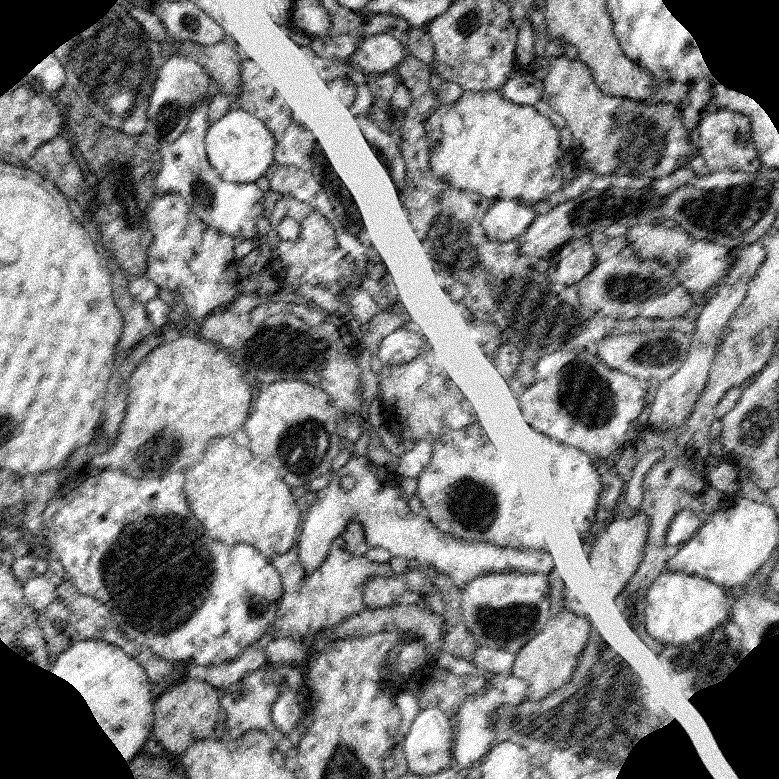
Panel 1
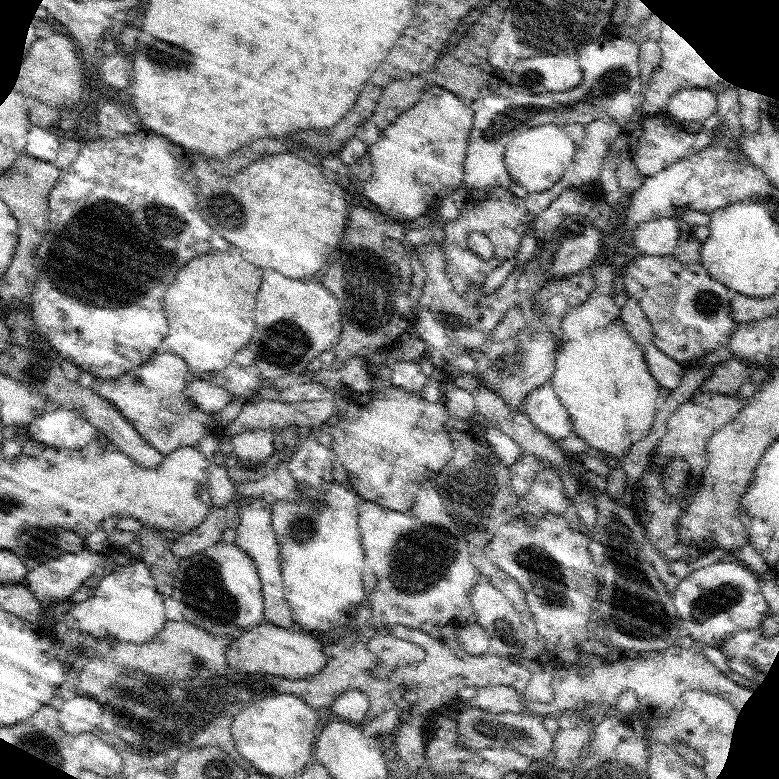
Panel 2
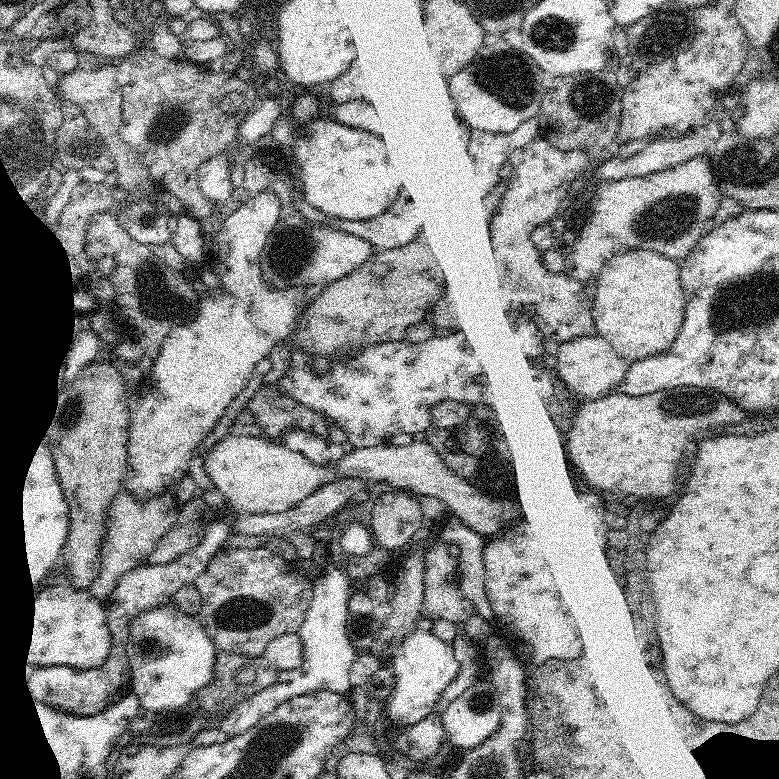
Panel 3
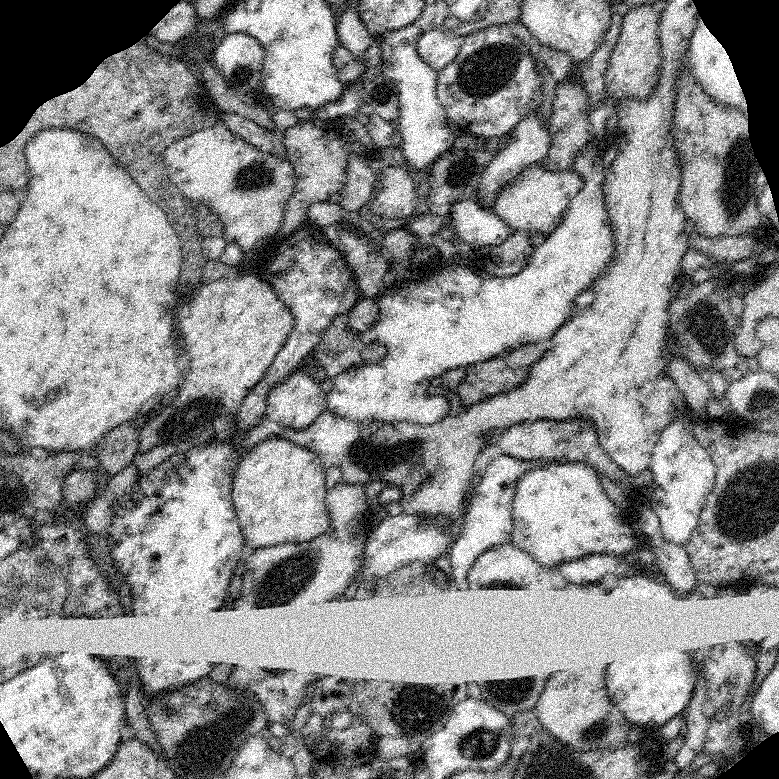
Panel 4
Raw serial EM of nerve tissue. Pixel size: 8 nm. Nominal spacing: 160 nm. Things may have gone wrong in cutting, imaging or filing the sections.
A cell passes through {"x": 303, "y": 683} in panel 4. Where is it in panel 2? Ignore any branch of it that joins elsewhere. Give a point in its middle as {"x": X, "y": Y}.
{"x": 151, "y": 399}

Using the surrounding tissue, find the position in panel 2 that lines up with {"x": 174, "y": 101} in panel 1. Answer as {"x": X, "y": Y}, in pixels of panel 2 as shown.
{"x": 551, "y": 82}

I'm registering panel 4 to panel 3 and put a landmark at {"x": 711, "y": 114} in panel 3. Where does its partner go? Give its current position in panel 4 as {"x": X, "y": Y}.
{"x": 296, "y": 740}

